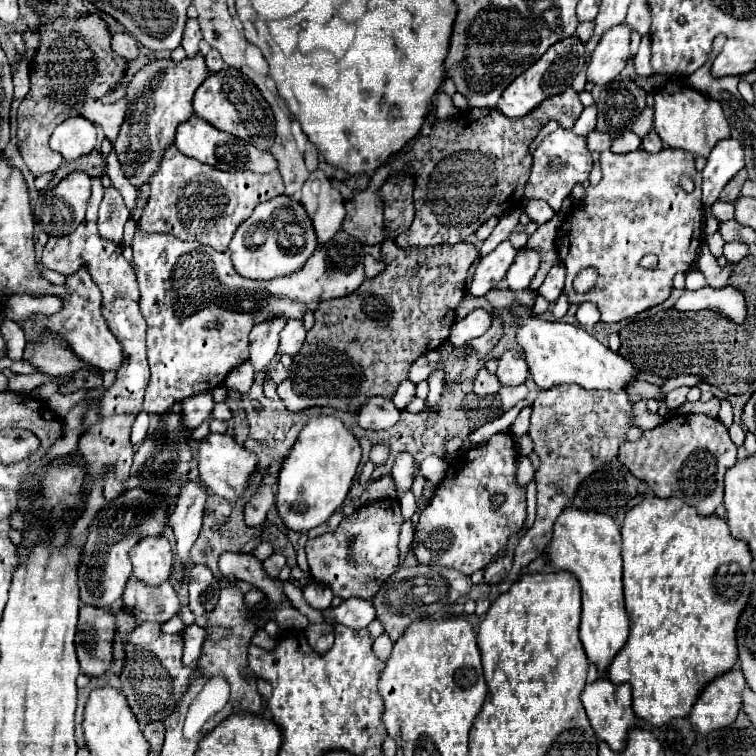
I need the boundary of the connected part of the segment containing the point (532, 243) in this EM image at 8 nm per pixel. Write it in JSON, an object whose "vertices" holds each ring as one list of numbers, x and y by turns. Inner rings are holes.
{"vertices":[[554,214,552,220,548,220,546,224,538,226,538,230,534,234,528,236,528,242,524,248,520,250,536,250,538,256,540,256,540,272,534,276,532,284,530,284,530,290,538,290,540,284,544,282,548,270,554,266,554,262,558,262,558,254,556,254,556,248,554,248,554,238,556,238,556,232,560,228,562,220,560,220,560,214]]}

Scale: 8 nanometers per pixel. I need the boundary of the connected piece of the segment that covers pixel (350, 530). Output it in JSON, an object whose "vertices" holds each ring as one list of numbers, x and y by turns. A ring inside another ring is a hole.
{"vertices":[[380,500,374,504,360,506,352,516,346,516,340,526,334,532,322,534,314,540,306,542,306,556,310,564,310,572,314,580,326,584,336,596,340,598,372,598,374,592,378,590,378,584,386,580,386,576,392,576,400,564,400,552,398,552,398,532,402,526,404,518,400,514,400,504,398,500],[352,550,352,560,348,560,348,552]]}

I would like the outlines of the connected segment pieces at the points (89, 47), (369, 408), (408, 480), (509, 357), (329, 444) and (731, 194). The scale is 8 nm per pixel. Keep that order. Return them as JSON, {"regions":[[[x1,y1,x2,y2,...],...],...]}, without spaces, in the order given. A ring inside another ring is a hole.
{"regions":[[[86,14,80,18,58,16,54,22,40,24,38,34,40,34,40,46,30,62,30,92,26,94,26,98,18,108,18,148,26,166,34,176,56,172,58,166,62,164,62,156,50,150,48,146,48,138,52,130,66,118,80,116,78,106,82,104,82,100,86,98,100,100,106,92,112,92,118,84,122,84,128,68,128,62,112,50,110,46,112,32,108,30,108,24,98,14]],[[370,396,366,404,356,412,356,420,366,430,386,430,394,426,400,418,400,410,392,404,390,398]],[[404,452,402,456,396,456,392,464,392,478,396,482,398,494,406,492,412,486,412,472,414,472,414,458,412,454]],[[506,350,500,358,498,358,498,370,496,376,502,384,506,386,516,386,522,384,526,380,528,368,526,368,526,360,518,350]],[[334,416,312,418,300,432,278,474,276,508,288,530,312,530,324,524,346,500,360,462,360,446]],[[742,168,742,170,722,188,718,200,722,200,722,202,734,202,734,200,740,196,740,188,742,188,742,184,746,182,746,178,748,178,748,170]]]}

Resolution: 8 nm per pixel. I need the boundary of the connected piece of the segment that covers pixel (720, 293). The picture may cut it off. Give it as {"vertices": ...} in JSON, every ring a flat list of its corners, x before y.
{"vertices":[[734,286,724,288,702,288,696,292,684,292,678,302,678,310,716,310,724,314,726,318,734,320,736,324,742,324,746,320,746,305,744,292]]}

